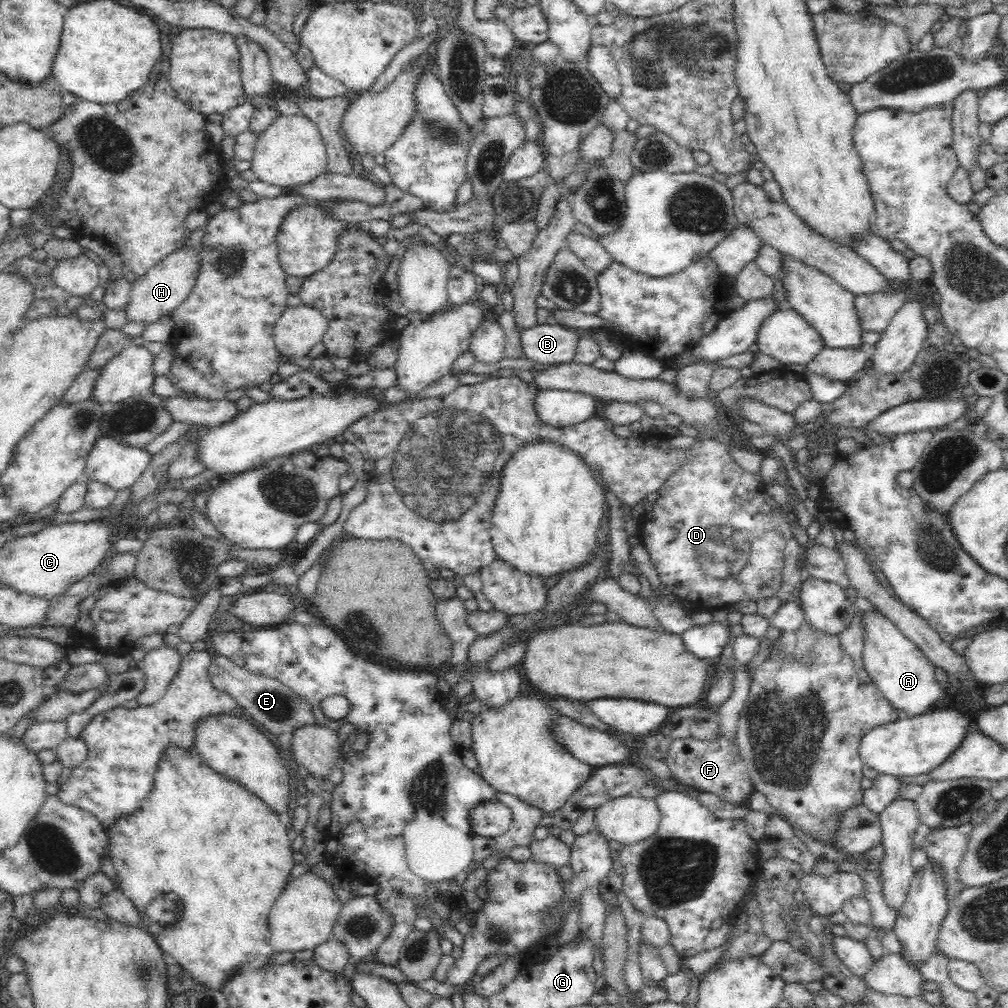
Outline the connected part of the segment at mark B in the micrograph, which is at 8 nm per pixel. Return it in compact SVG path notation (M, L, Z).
M551 320L532 328L524 328L520 332L522 358L526 358L538 367L573 362L580 334L579 330L568 329Z

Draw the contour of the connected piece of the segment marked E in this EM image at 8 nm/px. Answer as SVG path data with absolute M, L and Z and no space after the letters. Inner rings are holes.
M218 654L211 656L209 675L215 689L230 694L239 707L244 709L244 714L267 732L283 750L291 749L293 732L297 728L305 724L315 724L312 705L275 678L248 672L244 667Z

